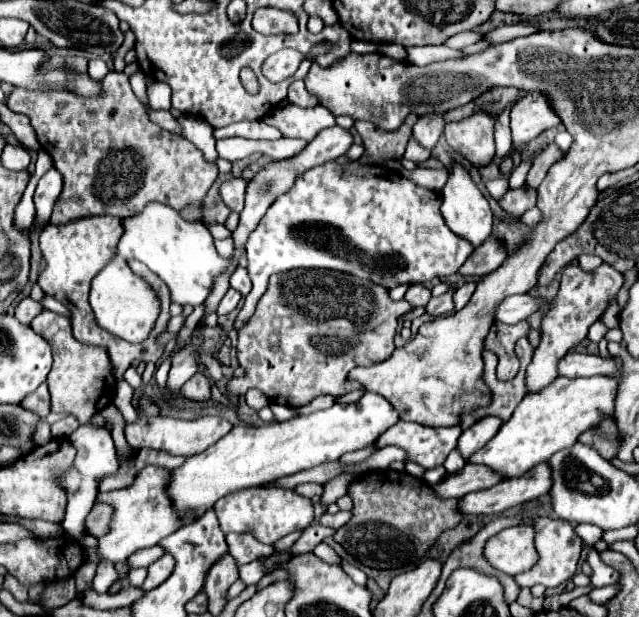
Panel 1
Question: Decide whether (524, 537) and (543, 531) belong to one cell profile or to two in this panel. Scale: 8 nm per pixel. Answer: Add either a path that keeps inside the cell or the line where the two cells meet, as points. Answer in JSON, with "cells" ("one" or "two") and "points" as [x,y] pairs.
{"cells":"two","points":[[514,577],[532,568],[538,561],[538,553],[535,551],[534,546],[534,529],[530,523]]}

